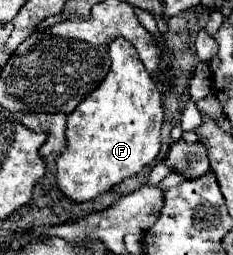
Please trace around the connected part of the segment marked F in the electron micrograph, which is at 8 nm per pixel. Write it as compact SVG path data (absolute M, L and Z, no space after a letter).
M115 39L109 45L111 69L105 81L81 105L67 115L65 155L57 157L55 183L71 201L93 201L113 185L137 175L159 153L159 131L163 125L161 93L145 71L131 43Z

